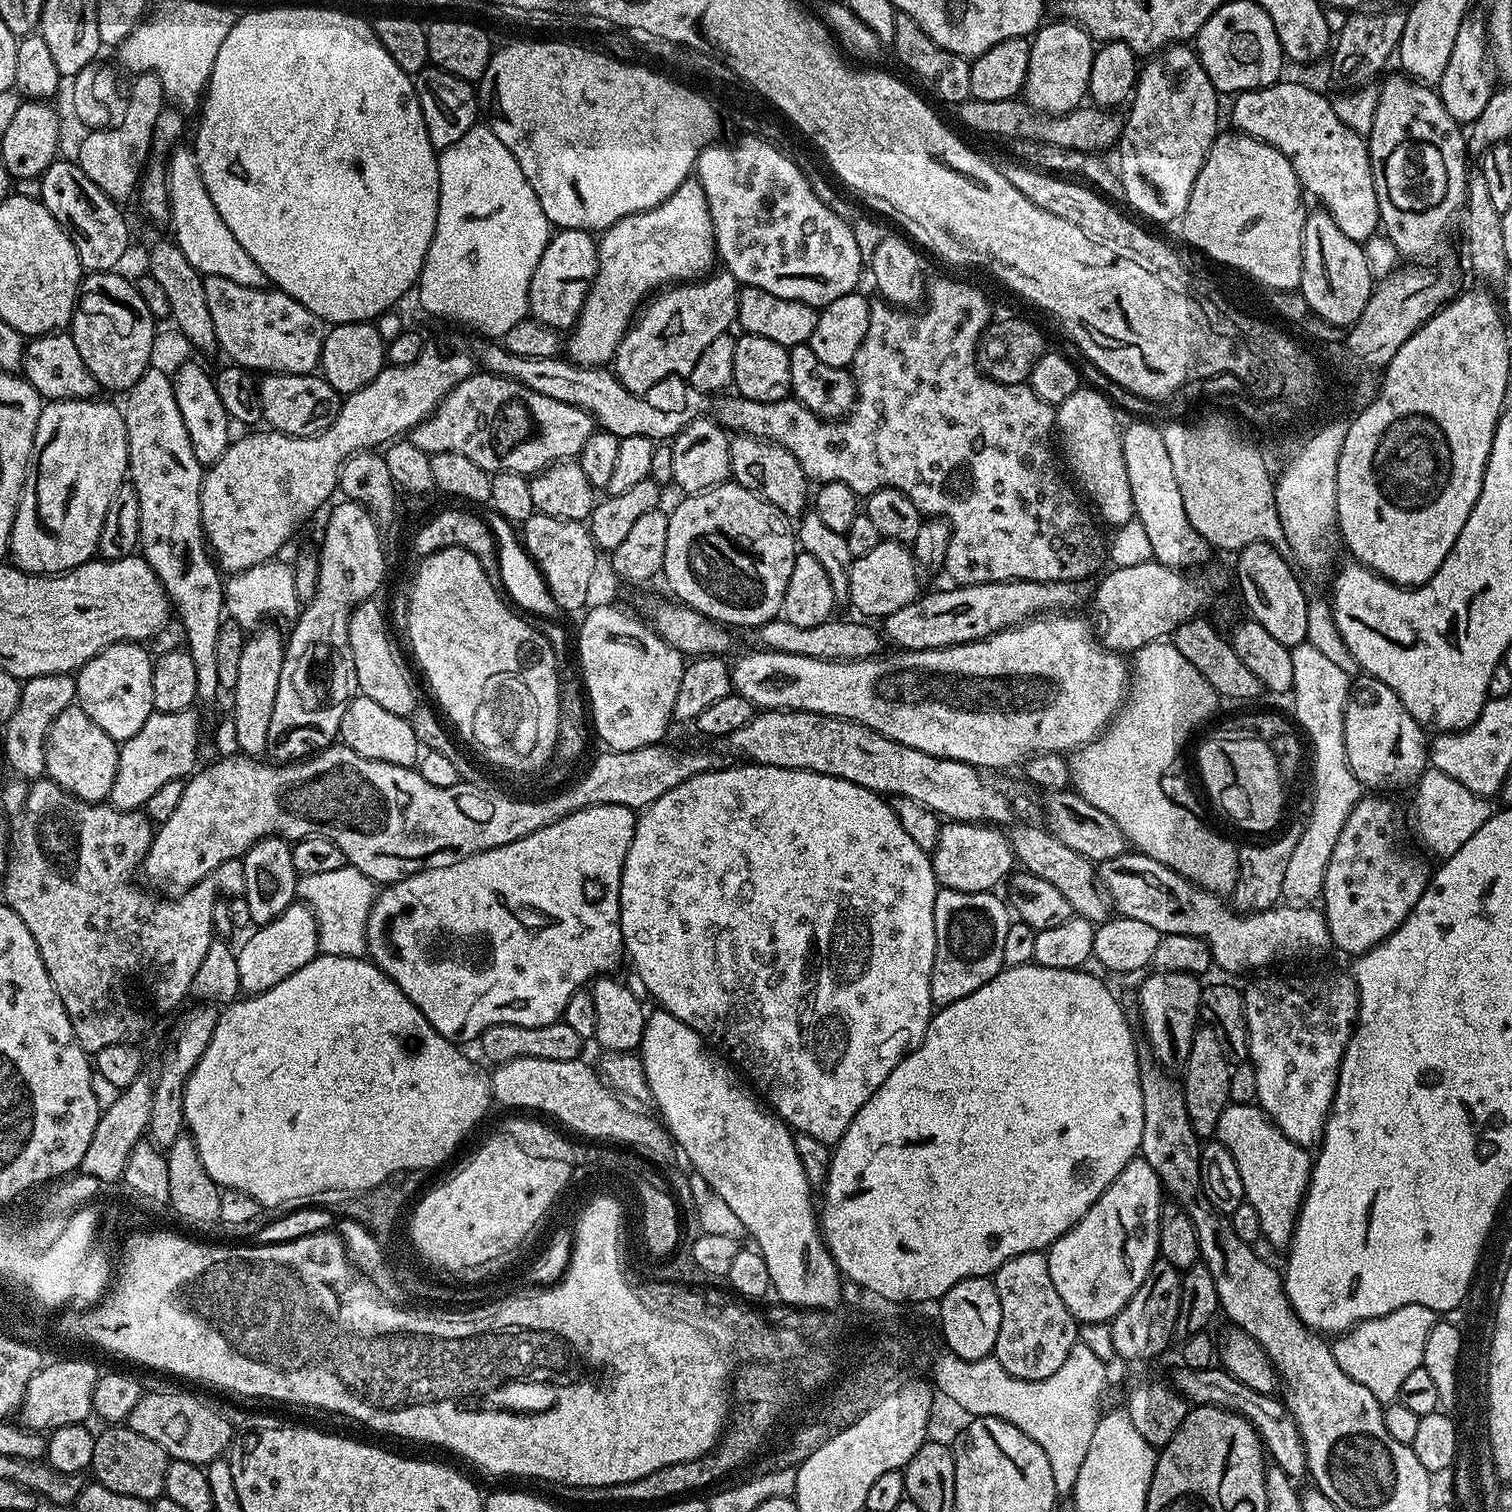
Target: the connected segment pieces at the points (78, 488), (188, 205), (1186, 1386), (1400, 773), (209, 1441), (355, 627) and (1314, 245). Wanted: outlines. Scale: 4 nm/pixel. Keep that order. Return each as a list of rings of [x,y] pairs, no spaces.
[[[54,400],[40,409],[38,426],[34,430],[32,460],[28,464],[24,493],[20,496],[12,527],[10,556],[17,568],[30,573],[51,570],[59,574],[93,559],[94,546],[102,534],[110,501],[128,476],[126,422],[117,409],[115,412],[108,408],[106,401],[99,400]]]
[[[177,147],[167,157],[170,225],[174,243],[180,247],[182,254],[186,254],[186,262],[190,262],[190,266],[194,266],[194,270],[198,270],[203,277],[230,278],[230,282],[238,282],[238,286],[268,288],[270,281],[262,266],[258,266],[258,262],[254,262],[254,258],[242,250],[238,238],[230,234],[230,226],[222,222],[222,214],[218,214],[214,206],[210,190],[206,190],[206,182],[202,182],[195,151],[191,147],[184,147]]]
[[[1180,1366],[1177,1368],[1177,1372],[1170,1377],[1170,1383],[1189,1405],[1209,1404],[1215,1408],[1224,1408],[1227,1412],[1237,1412],[1239,1416],[1245,1416],[1259,1433],[1267,1455],[1275,1467],[1283,1470],[1293,1482],[1300,1482],[1300,1479],[1308,1476],[1308,1459],[1302,1442],[1302,1434],[1288,1412],[1288,1407],[1284,1405],[1283,1399],[1250,1389],[1219,1366],[1211,1368]]]
[[[1364,678],[1361,684],[1355,685],[1354,691],[1351,693],[1348,705],[1344,711],[1344,737],[1346,738],[1346,758],[1348,759],[1348,765],[1353,774],[1356,775],[1356,781],[1361,786],[1368,790],[1379,790],[1384,794],[1392,794],[1395,788],[1404,788],[1407,786],[1415,785],[1419,780],[1422,773],[1424,773],[1426,765],[1430,760],[1430,748],[1426,743],[1426,736],[1424,740],[1425,729],[1418,723],[1413,716],[1406,710],[1406,706],[1402,706],[1402,702],[1398,698],[1398,694],[1394,694],[1394,690],[1390,690],[1390,686],[1386,686],[1380,680],[1373,680],[1371,678]]]
[[[146,1392],[131,1411],[126,1424],[131,1430],[156,1442],[173,1460],[201,1466],[221,1457],[234,1440],[234,1429],[227,1417],[196,1397],[184,1392]]]
[[[375,599],[363,600],[352,609],[350,626],[350,650],[354,650],[354,674],[359,695],[378,702],[378,706],[390,710],[390,714],[408,718],[418,707],[416,684],[404,665],[398,649],[392,645],[392,636],[384,625],[384,612]]]
[[[1309,211],[1304,217],[1302,278],[1298,291],[1306,298],[1312,313],[1327,324],[1347,329],[1355,324],[1362,310],[1366,310],[1373,287],[1374,277],[1368,268],[1361,241],[1346,238],[1330,213]]]

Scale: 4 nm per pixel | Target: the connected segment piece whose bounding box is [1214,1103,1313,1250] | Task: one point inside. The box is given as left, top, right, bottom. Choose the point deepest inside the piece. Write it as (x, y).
(1275, 1171)

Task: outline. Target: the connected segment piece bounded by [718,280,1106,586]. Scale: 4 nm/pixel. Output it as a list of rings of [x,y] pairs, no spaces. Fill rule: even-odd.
[[[936,280],[933,284],[931,281],[926,288],[927,304],[928,309],[925,312],[916,312],[920,310],[905,310],[880,298],[873,299],[869,303],[870,326],[866,326],[866,338],[862,338],[862,346],[858,346],[858,354],[854,354],[850,365],[852,378],[856,381],[856,402],[843,418],[825,420],[822,416],[814,415],[795,398],[785,398],[778,402],[754,402],[745,396],[732,394],[732,397],[720,408],[719,423],[733,433],[761,436],[763,440],[769,440],[790,450],[790,454],[798,458],[798,466],[802,466],[805,476],[817,485],[842,482],[850,486],[850,490],[854,490],[861,498],[866,498],[871,492],[883,488],[897,488],[902,494],[906,494],[906,498],[910,498],[910,502],[914,502],[921,517],[947,520],[950,531],[942,568],[943,571],[948,571],[948,576],[952,579],[949,581],[953,585],[990,584],[998,580],[1087,581],[1089,579],[1087,576],[1091,572],[1099,573],[1100,563],[1105,563],[1106,540],[1105,537],[1104,540],[1100,537],[1100,532],[1096,529],[1097,521],[1095,519],[1092,521],[1088,517],[1089,509],[1087,507],[1084,509],[1076,501],[1077,489],[1067,479],[1064,481],[1060,477],[1059,470],[1056,469],[1056,456],[1052,453],[1056,426],[1055,407],[1038,398],[1038,394],[1034,394],[1034,390],[1027,383],[999,384],[997,380],[991,380],[976,367],[976,343],[980,341],[980,335],[984,333],[993,316],[988,309],[987,298],[974,285],[963,284],[960,280]]]

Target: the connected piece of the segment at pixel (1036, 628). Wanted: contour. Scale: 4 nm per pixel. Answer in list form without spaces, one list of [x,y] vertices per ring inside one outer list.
[[[1041,614],[1025,620],[1022,624],[1017,624],[1015,628],[1006,628],[1003,632],[987,636],[985,640],[975,640],[969,644],[955,644],[949,648],[927,648],[917,652],[896,650],[891,653],[893,656],[877,654],[867,660],[819,660],[798,654],[755,650],[756,652],[746,653],[737,664],[731,665],[732,687],[735,695],[746,698],[760,710],[813,712],[833,716],[839,720],[853,720],[855,724],[866,726],[902,746],[922,750],[931,756],[940,757],[941,760],[961,760],[962,763],[972,764],[981,770],[1004,770],[1000,768],[1008,768],[1011,764],[1023,765],[1029,756],[1036,756],[1039,752],[1068,754],[1081,748],[1084,744],[1095,740],[1107,728],[1113,716],[1120,711],[1121,704],[1124,703],[1130,679],[1129,661],[1121,653],[1112,652],[1097,642],[1089,621],[1087,624],[1082,617],[1076,615],[1080,614]]]

